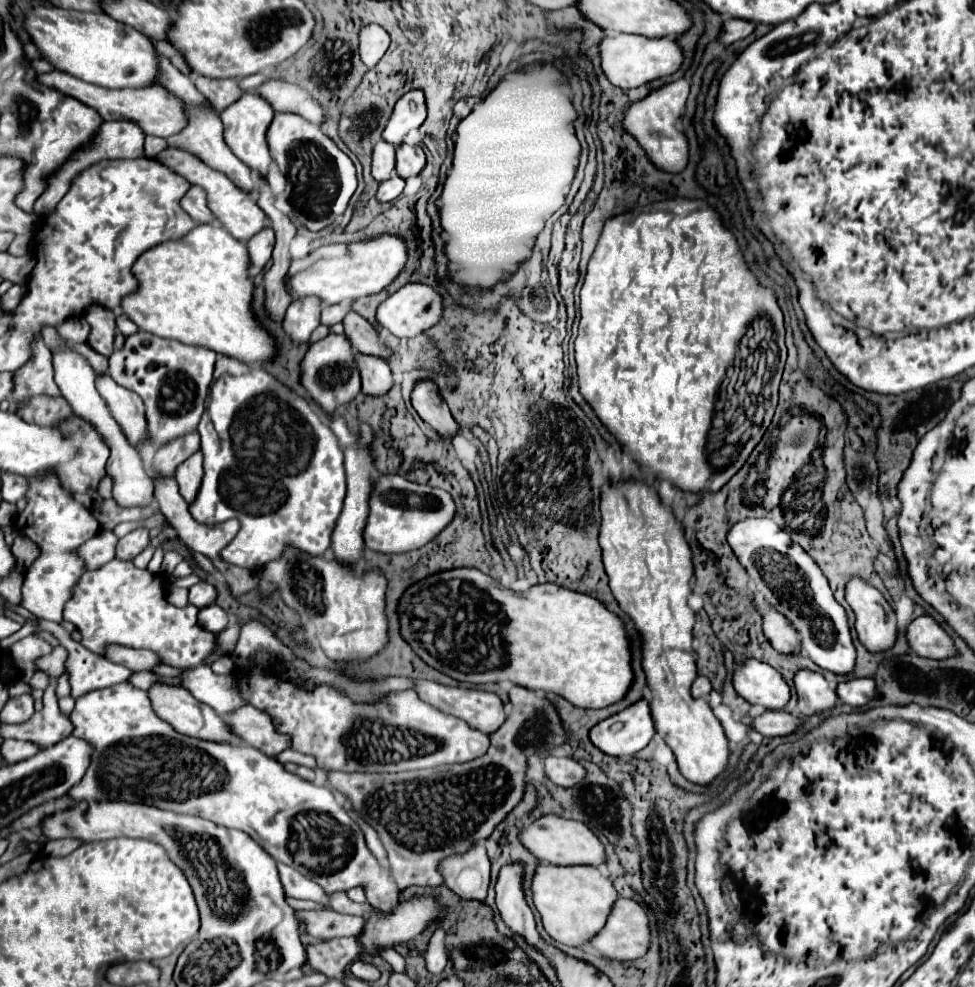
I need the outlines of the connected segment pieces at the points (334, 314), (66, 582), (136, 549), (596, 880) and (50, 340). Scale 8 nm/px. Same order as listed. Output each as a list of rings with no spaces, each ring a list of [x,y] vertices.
[[[352,302],[348,304],[332,304],[332,306],[324,306],[322,310],[322,324],[326,326],[334,326],[338,322],[342,322],[342,318],[352,310]]]
[[[48,474],[48,478],[28,478],[28,480],[30,480],[30,490],[26,494],[28,506],[24,508],[24,512],[16,516],[14,526],[22,536],[36,542],[42,554],[32,564],[32,568],[28,568],[28,574],[22,584],[20,606],[24,606],[36,618],[60,624],[64,604],[68,602],[78,578],[86,572],[84,562],[80,562],[80,556],[76,554],[76,548],[88,538],[96,536],[100,526],[88,508],[76,502],[68,494],[68,490],[56,486],[56,478],[52,478],[52,474]]]
[[[142,528],[142,530],[130,532],[128,536],[124,536],[124,538],[118,540],[118,546],[116,546],[116,558],[120,558],[120,560],[134,560],[148,544],[150,544],[148,530]]]
[[[540,864],[532,882],[534,902],[542,916],[544,930],[560,944],[586,946],[606,924],[618,900],[618,892],[606,872],[594,866],[552,866]]]
[[[45,326],[42,329],[42,338],[44,338],[44,344],[50,352],[56,352],[56,350],[62,350],[64,344],[62,339],[59,337],[56,328]]]

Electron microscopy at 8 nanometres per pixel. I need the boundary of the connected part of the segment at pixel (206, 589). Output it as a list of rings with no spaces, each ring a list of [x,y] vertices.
[[[198,582],[188,588],[188,602],[194,604],[196,608],[210,606],[214,602],[214,598],[216,598],[216,588],[208,582]]]

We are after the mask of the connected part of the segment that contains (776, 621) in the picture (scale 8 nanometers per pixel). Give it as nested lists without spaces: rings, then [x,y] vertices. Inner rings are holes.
[[[760,598],[754,600],[754,606],[764,620],[762,624],[764,636],[768,638],[772,648],[782,654],[792,654],[792,652],[798,654],[802,650],[802,644],[800,644],[800,634],[794,630],[792,622],[784,614],[780,614],[776,608],[764,604]]]

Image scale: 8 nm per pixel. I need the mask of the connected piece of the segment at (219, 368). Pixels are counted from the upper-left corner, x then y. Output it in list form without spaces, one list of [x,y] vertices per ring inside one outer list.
[[[220,356],[216,360],[208,398],[208,416],[218,434],[218,446],[200,446],[204,452],[204,478],[188,510],[200,524],[218,524],[230,518],[240,520],[238,534],[220,552],[220,558],[240,568],[262,570],[266,562],[278,560],[288,546],[300,548],[310,556],[322,556],[330,546],[330,536],[346,496],[344,456],[330,426],[318,418],[302,396],[272,374],[250,368],[244,362],[240,364],[234,358]]]

